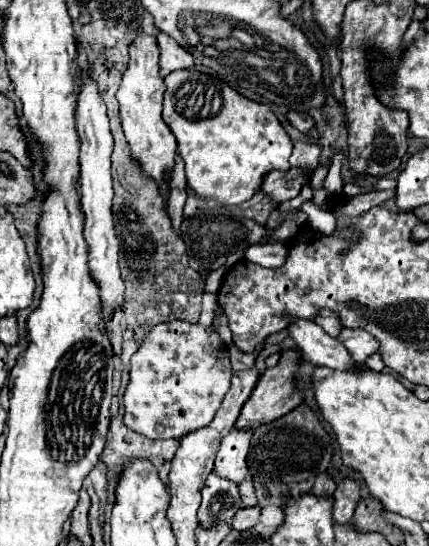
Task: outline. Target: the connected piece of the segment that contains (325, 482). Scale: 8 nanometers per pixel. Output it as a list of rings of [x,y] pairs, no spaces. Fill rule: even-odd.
[[[328,473],[318,474],[311,492],[316,495],[333,496],[336,490],[336,484],[333,478]],[[330,477],[330,478],[329,478]]]

